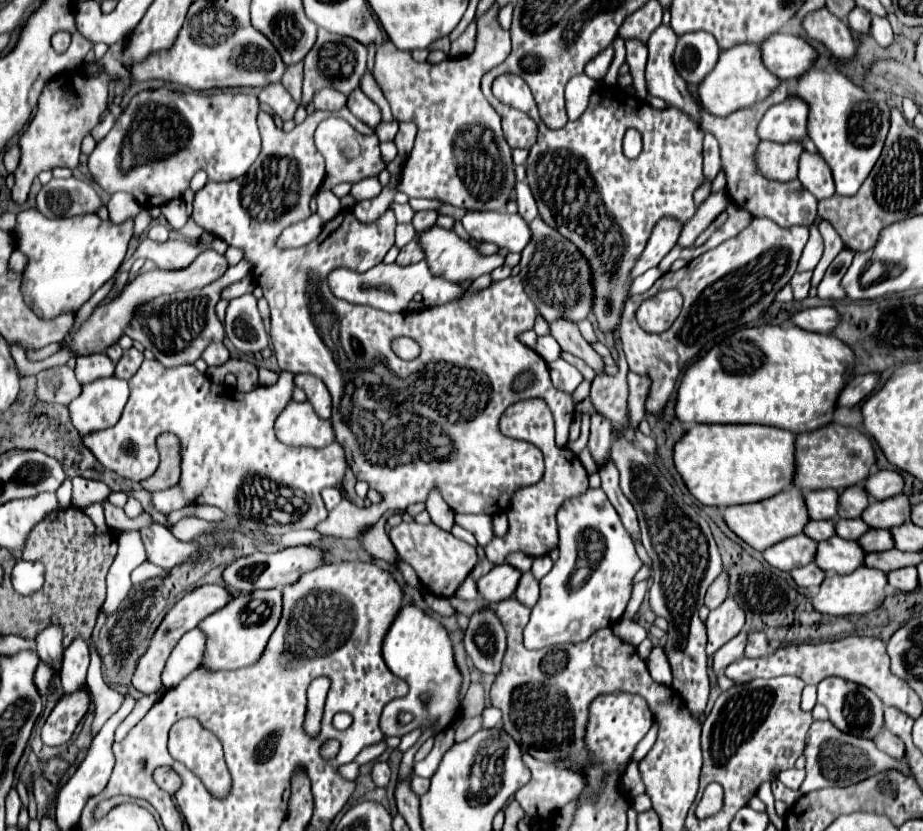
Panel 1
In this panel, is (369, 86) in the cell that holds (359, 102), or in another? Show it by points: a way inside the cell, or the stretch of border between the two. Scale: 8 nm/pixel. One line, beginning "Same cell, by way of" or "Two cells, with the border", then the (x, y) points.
Two cells, with the border (360, 87), (361, 91), (363, 91), (363, 93), (365, 93), (365, 95), (367, 95), (369, 99), (372, 99), (381, 108), (382, 122)

